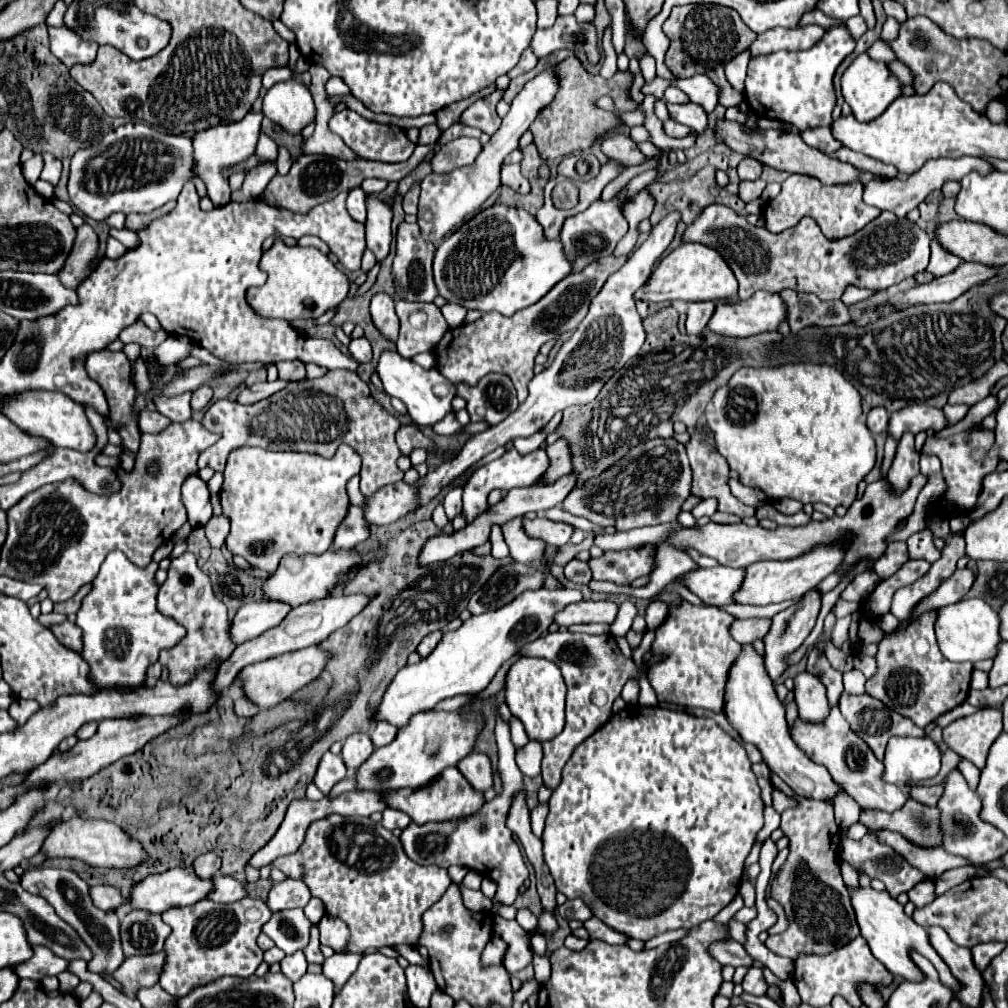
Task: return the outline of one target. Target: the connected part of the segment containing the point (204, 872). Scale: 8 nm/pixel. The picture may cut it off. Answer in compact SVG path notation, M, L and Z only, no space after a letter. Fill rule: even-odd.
M211 852L201 854L201 856L195 858L195 862L193 862L195 874L197 874L199 878L203 878L203 880L211 880L211 878L219 872L219 868L221 868L221 860L219 860L217 854L211 854Z

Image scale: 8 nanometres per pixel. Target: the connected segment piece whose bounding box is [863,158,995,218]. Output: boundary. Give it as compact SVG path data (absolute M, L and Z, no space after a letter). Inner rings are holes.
M945 158L945 160L929 160L921 170L917 170L917 172L911 174L911 176L907 176L907 180L905 180L905 178L893 178L893 180L873 178L873 180L869 180L869 182L865 184L863 200L865 200L867 204L871 204L871 206L877 206L879 210L889 210L889 212L893 212L895 216L903 218L909 210L917 208L919 202L923 202L927 194L931 194L933 190L941 188L943 182L947 182L947 180L957 180L957 182L959 182L959 180L961 180L965 174L969 174L969 172L979 172L979 174L987 176L987 174L995 172L995 168L993 168L991 162L987 162L987 160L983 160L983 158L955 158L955 160L953 160L953 158Z

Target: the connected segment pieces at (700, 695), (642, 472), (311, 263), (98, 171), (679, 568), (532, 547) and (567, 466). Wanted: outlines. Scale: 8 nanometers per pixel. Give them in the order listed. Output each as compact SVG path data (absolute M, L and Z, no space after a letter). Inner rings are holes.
M681 600L677 606L669 606L667 618L655 630L655 640L649 650L653 656L663 656L663 660L651 664L647 672L649 684L653 686L659 702L671 702L687 713L689 708L705 708L705 716L702 717L713 720L713 716L719 714L715 712L723 712L727 676L743 648L729 634L733 620L735 618L731 614L711 604L695 606Z
M655 438L631 448L629 454L621 458L615 466L611 466L607 472L603 472L597 478L591 478L591 482L587 482L583 488L573 490L563 500L563 508L575 516L583 516L591 520L597 526L603 526L603 528L613 526L615 530L631 530L637 526L655 526L665 522L673 524L681 514L683 502L691 496L691 484L693 484L693 472L685 454L685 446L673 438L667 438L667 440Z
M277 238L275 244L267 252L263 252L259 268L267 272L267 282L263 286L249 288L245 298L247 304L263 318L279 318L287 322L293 322L297 318L319 318L327 308L339 306L349 292L347 276L337 270L317 248L287 246ZM307 298L313 300L311 310L303 306L303 300Z
M127 122L105 134L99 144L81 148L73 154L67 190L71 206L81 214L93 220L105 220L113 212L151 212L165 202L175 200L187 178L191 178L191 140L187 136L163 134L147 122Z
M661 544L657 548L657 558L655 558L655 568L649 572L649 582L645 586L613 586L609 582L589 582L591 590L597 592L613 592L613 594L627 594L635 598L655 598L671 580L675 580L679 574L689 572L697 568L697 564L683 552L675 550L673 546Z
M521 518L517 520L511 520L503 526L503 534L505 534L505 542L511 550L511 556L517 560L517 562L523 562L527 566L547 566L547 560L545 560L545 548L547 544L543 540L535 540L535 538L529 538L525 536L523 528L521 528Z
M557 440L555 444L547 446L545 450L549 456L549 468L537 484L553 484L555 480L571 472L571 456L569 456L569 448L565 440Z

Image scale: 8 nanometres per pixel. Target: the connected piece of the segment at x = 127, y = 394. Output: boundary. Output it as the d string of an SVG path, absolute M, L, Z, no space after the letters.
M99 350L91 352L87 356L87 374L103 388L105 396L109 396L109 420L113 422L115 430L119 432L123 444L135 454L139 450L141 442L141 430L139 430L139 416L135 410L135 398L137 390L131 382L131 362L123 352L109 352L109 350Z

